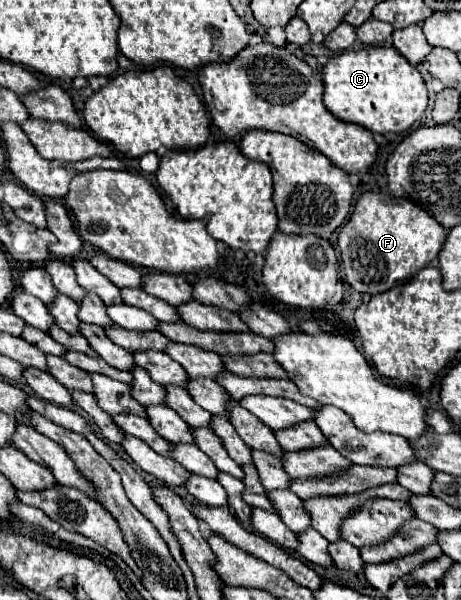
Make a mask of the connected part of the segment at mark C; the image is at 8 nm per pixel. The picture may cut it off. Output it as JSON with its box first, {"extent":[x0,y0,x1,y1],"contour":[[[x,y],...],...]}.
{"extent":[322,46,428,132],"contour":[[[366,46],[362,50],[348,50],[332,56],[322,68],[324,80],[324,104],[340,120],[360,124],[370,132],[404,132],[416,120],[422,118],[428,106],[428,92],[420,72],[392,46]]]}

